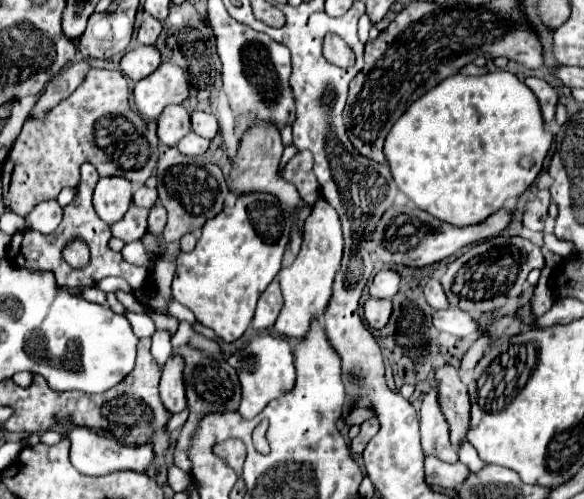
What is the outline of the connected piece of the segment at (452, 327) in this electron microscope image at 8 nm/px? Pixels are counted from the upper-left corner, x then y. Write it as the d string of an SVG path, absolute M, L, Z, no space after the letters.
M442 309L442 311L434 311L432 315L432 325L438 329L438 331L446 331L454 337L466 337L470 333L476 333L476 321L460 311L460 309Z

